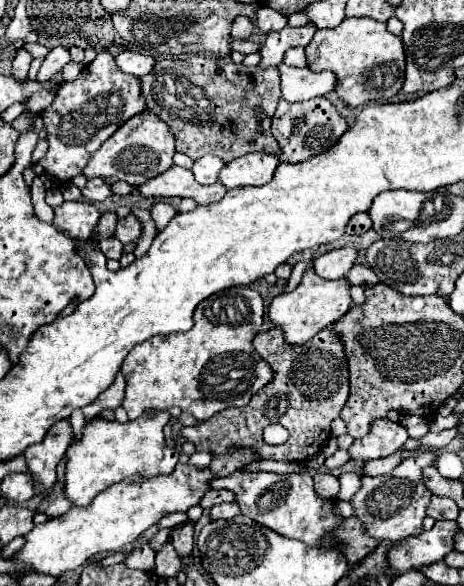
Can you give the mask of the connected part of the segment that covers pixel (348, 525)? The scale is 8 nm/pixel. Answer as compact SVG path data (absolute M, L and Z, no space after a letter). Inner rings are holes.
M357 516L347 518L341 524L341 528L335 530L335 536L331 542L347 544L347 550L343 554L351 566L359 564L367 554L371 554L379 546L379 540L365 534L365 524Z

